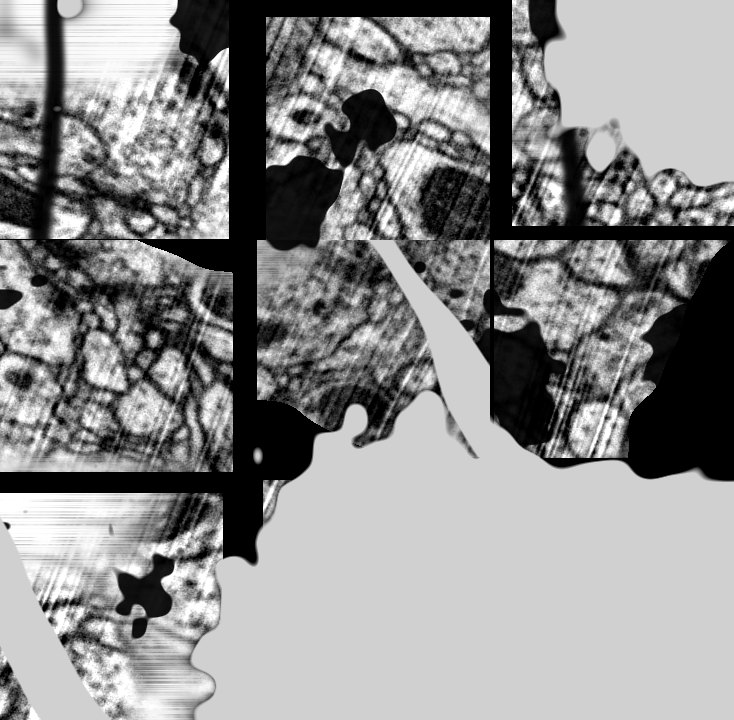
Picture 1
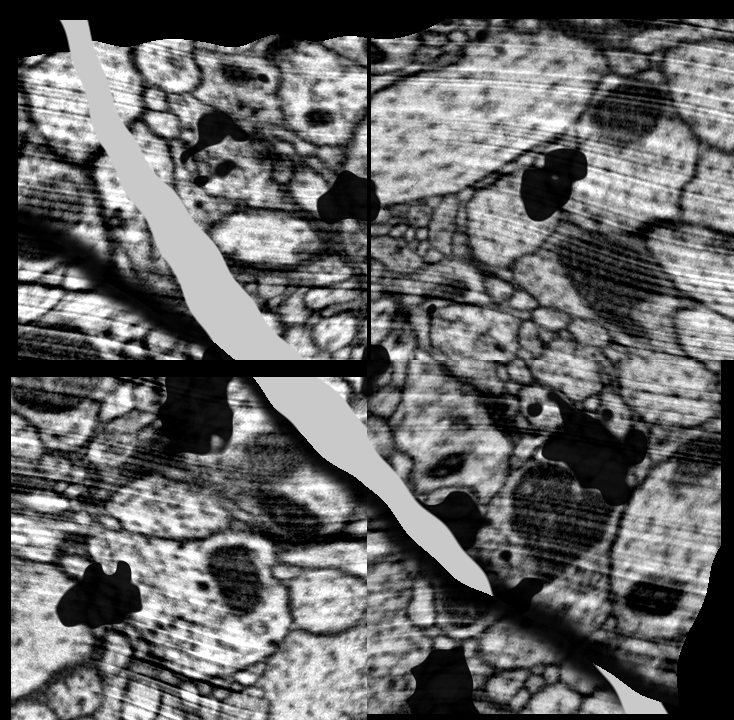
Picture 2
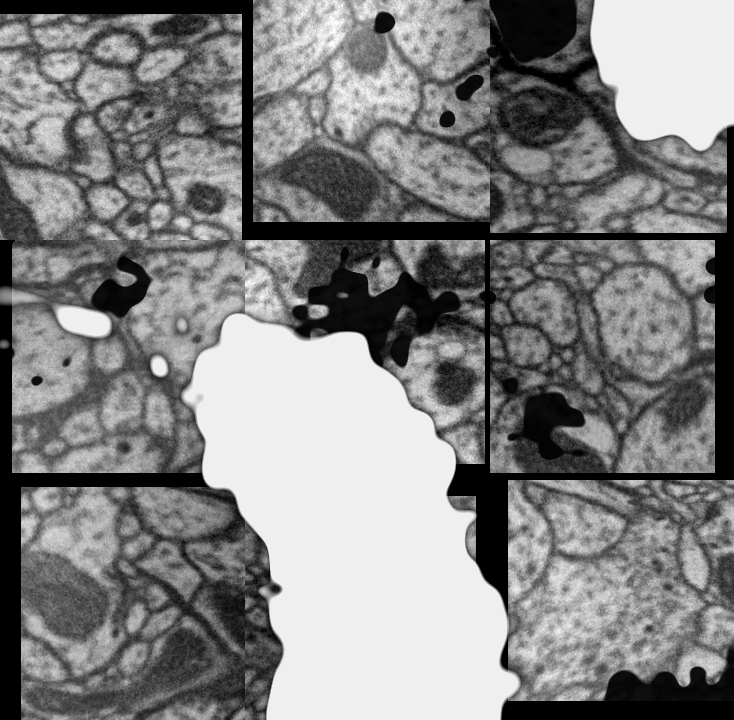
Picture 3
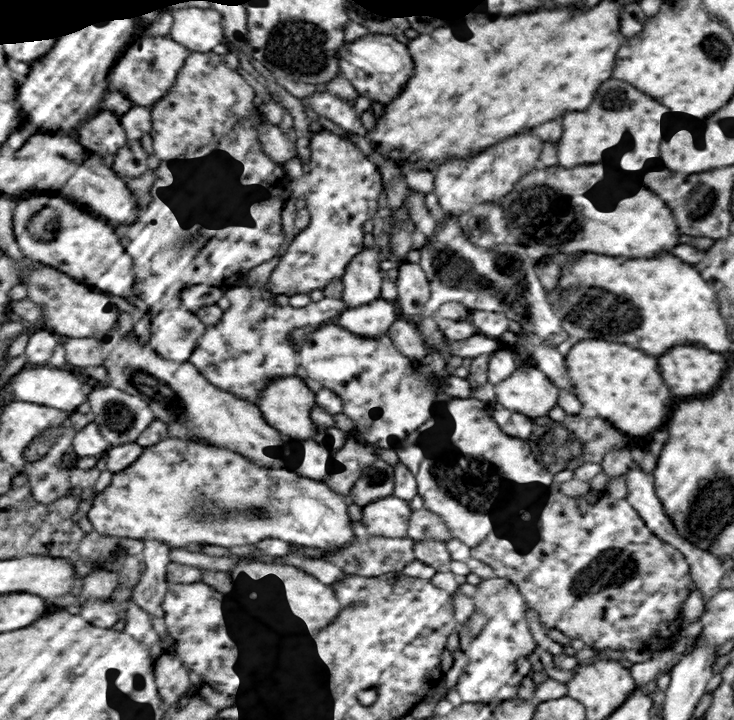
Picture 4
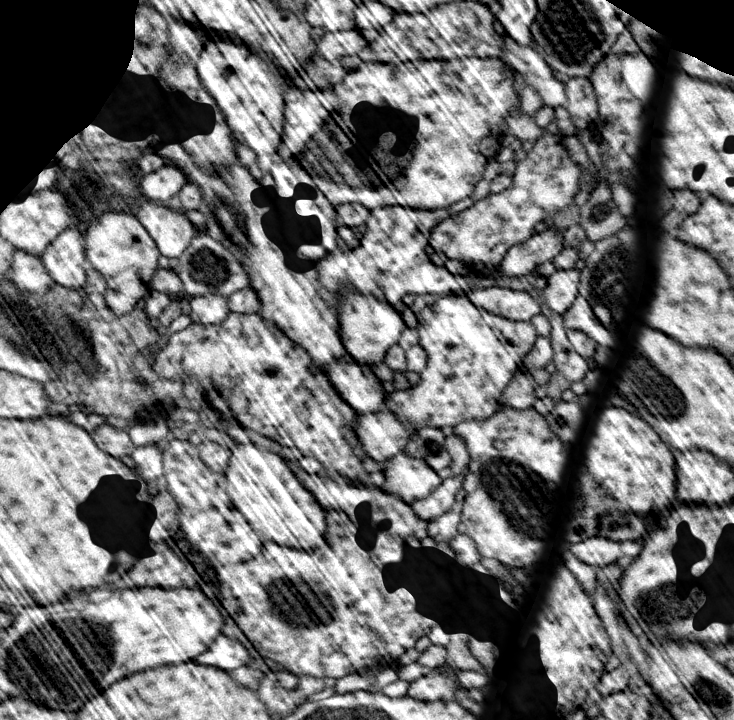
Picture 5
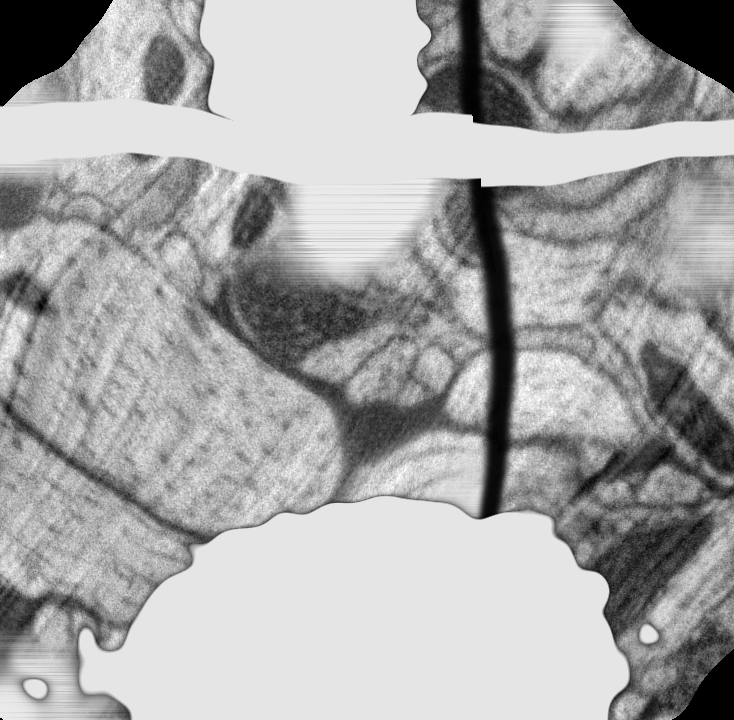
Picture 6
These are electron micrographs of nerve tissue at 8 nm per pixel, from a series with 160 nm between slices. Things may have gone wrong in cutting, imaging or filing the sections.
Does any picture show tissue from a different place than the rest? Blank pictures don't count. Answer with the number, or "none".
6

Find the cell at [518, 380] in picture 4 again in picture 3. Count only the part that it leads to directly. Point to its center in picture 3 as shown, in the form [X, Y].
[525, 346]

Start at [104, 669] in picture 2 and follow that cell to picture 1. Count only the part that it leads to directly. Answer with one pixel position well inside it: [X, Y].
[484, 64]

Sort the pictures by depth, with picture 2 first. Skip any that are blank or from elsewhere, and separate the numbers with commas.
2, 3, 1, 4, 5

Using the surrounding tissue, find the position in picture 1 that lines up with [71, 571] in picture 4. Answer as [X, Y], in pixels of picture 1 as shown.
[397, 98]

